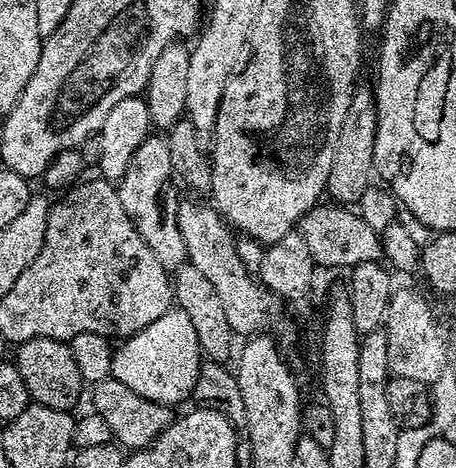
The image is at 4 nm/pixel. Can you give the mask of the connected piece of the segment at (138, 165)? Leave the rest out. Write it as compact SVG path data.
M148 136L133 152L133 160L129 168L125 168L123 178L118 179L117 189L119 199L129 216L129 220L137 228L141 240L149 244L153 256L161 260L161 264L168 272L174 272L178 266L187 262L185 236L181 236L181 228L177 224L179 215L180 187L176 182L176 173L169 160L169 148L166 137Z

